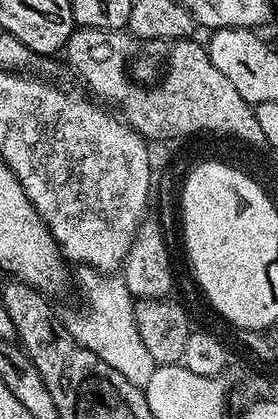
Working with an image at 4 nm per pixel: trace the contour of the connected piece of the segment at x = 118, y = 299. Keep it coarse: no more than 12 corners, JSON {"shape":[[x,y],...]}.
{"shape":[[75,272],[85,307],[63,321],[83,348],[145,387],[158,364],[124,277]]}

